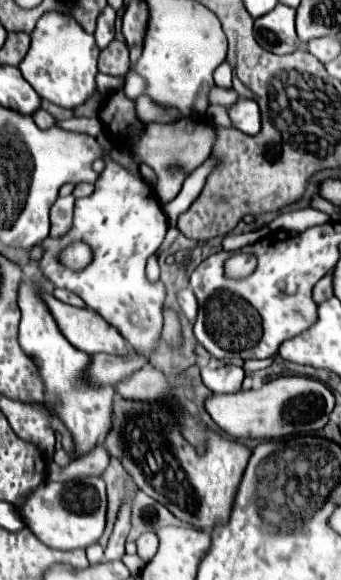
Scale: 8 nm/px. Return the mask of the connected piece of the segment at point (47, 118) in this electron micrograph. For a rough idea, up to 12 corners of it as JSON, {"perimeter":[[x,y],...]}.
{"perimeter":[[45,109],[35,111],[33,121],[39,129],[57,125],[51,113]]}

